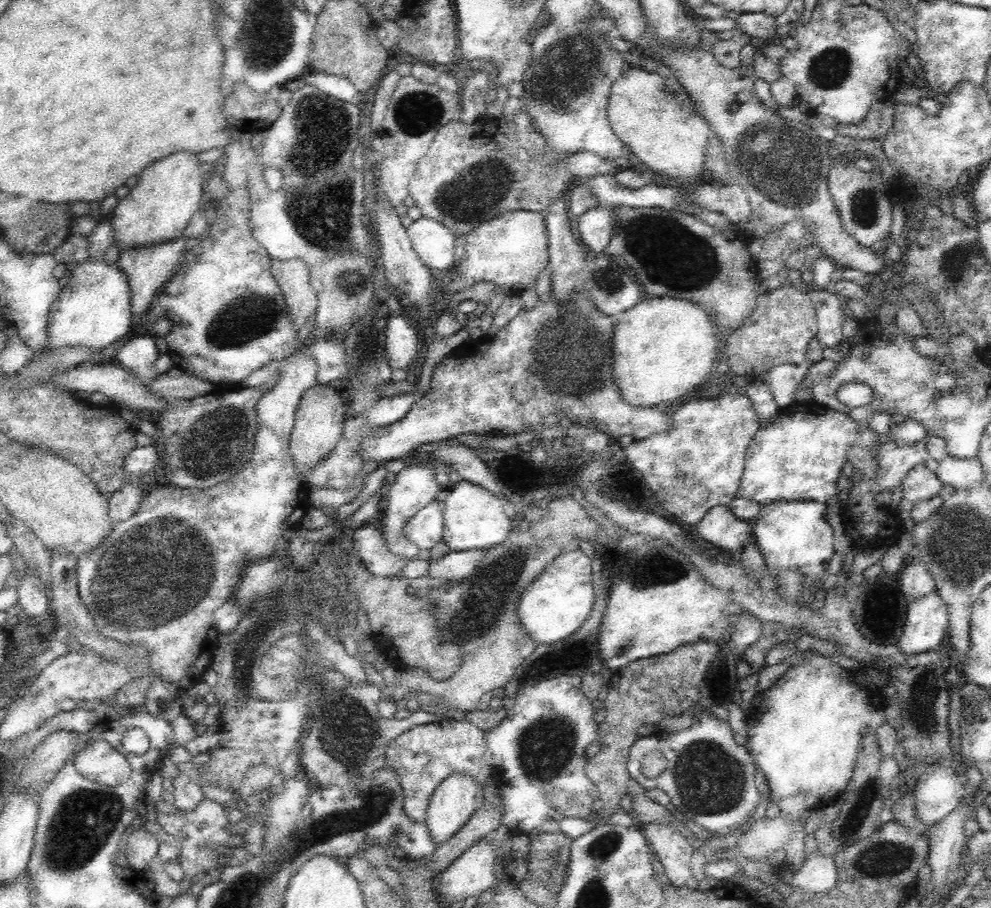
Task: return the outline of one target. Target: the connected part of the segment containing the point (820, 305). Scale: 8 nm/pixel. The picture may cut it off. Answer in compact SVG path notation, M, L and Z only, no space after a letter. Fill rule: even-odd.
M812 286L810 300L814 302L817 314L816 338L824 347L836 347L842 345L842 322L845 315L840 300L836 298L832 289L821 289Z

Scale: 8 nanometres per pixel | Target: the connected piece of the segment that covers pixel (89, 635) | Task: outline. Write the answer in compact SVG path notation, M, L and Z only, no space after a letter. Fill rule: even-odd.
M52 554L52 562L50 562L50 584L48 593L50 594L49 604L47 606L47 612L53 614L53 618L56 619L56 623L60 627L66 627L81 646L89 648L98 654L101 654L108 660L119 660L122 662L128 654L128 647L117 643L112 638L105 638L100 635L100 631L94 623L94 619L90 614L88 608L80 598L78 590L77 574L77 557L70 554Z

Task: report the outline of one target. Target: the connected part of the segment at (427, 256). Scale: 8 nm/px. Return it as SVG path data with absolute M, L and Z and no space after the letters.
M422 216L407 228L412 248L428 268L446 271L455 266L455 234L438 220Z

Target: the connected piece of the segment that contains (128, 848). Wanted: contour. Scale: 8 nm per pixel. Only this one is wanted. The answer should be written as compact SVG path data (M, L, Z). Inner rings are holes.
M136 829L122 846L125 851L128 865L140 874L144 874L152 865L157 854L159 844L157 838L146 829Z

